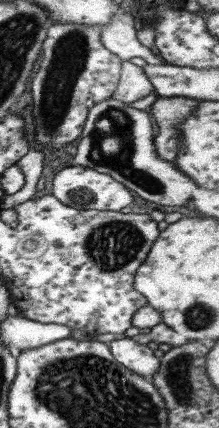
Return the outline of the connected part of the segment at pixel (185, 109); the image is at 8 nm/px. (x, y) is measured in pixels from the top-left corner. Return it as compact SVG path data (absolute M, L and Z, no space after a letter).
M159 96L153 102L151 113L159 125L159 134L154 138L159 159L173 162L177 158L182 140L178 127L201 102L201 100L177 96Z

